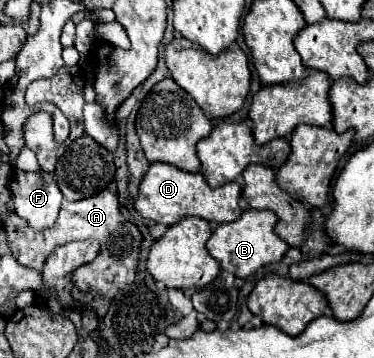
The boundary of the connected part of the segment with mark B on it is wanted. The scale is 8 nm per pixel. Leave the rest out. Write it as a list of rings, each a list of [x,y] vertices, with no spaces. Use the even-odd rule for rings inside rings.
[[[245,209],[237,221],[217,225],[213,229],[209,241],[205,243],[205,247],[207,247],[209,255],[213,255],[213,259],[217,259],[217,263],[223,271],[233,273],[237,277],[249,277],[265,263],[281,261],[285,251],[289,249],[287,243],[283,243],[281,239],[277,239],[277,235],[273,235],[273,213],[265,211],[265,209],[259,209],[259,211]]]

